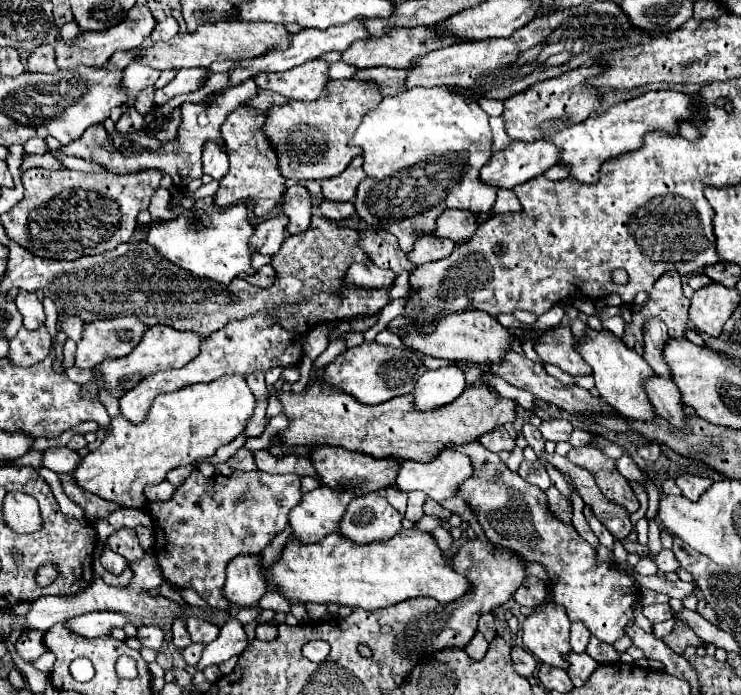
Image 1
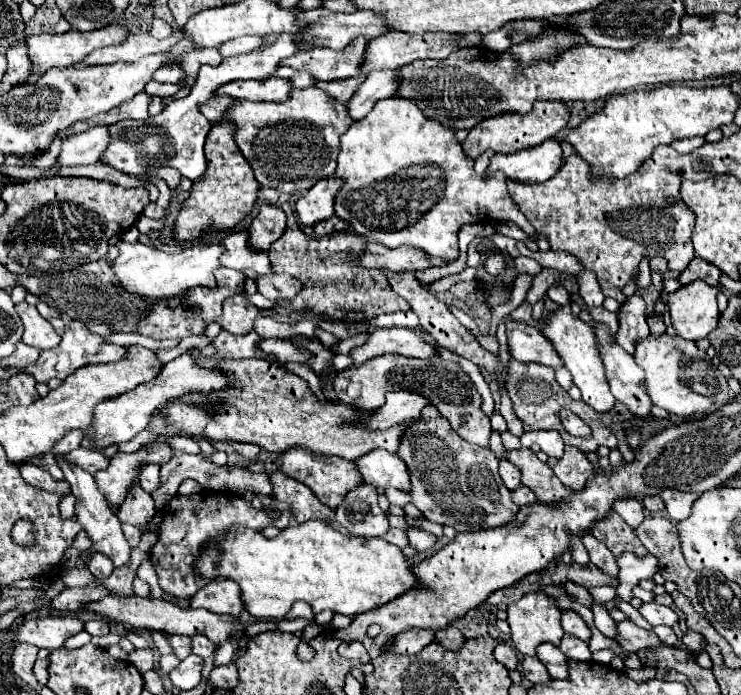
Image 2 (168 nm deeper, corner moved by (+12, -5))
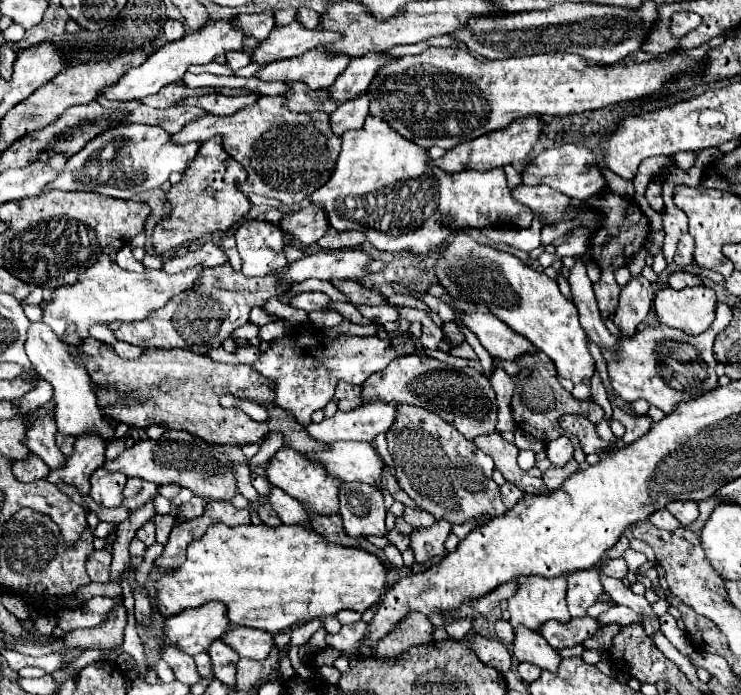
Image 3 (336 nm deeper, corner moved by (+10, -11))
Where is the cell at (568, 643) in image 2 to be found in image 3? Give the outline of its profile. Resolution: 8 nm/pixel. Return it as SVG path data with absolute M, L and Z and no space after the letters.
M586 617L586 619L572 619L568 625L548 623L548 627L542 629L542 635L554 649L566 649L580 645L582 641L592 637L598 629L602 629L602 623L596 621L596 617Z

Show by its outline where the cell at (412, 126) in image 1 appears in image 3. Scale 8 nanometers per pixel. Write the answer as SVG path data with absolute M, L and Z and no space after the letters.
M368 115L366 123L358 131L346 131L342 135L342 151L338 163L334 167L334 175L322 185L310 199L316 205L322 205L330 225L336 231L364 231L366 239L378 251L410 251L416 255L438 253L450 235L468 231L468 229L484 229L484 227L530 227L534 215L532 211L514 201L510 195L510 187L506 181L506 173L502 167L478 173L478 171L460 171L446 173L438 167L430 165L428 149L416 145L414 141L396 133L388 121L382 117Z

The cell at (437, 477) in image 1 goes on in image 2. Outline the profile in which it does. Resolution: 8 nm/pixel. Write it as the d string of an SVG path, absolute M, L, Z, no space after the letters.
M374 449L372 453L358 457L354 463L362 475L362 481L368 485L374 485L378 489L386 487L396 487L402 491L410 489L408 469L404 461L398 455L388 453L386 449Z

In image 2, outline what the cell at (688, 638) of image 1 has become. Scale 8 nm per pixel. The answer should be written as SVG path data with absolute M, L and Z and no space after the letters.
M624 619L624 621L620 621L620 623L616 625L616 637L614 637L614 639L618 641L618 645L620 645L624 651L632 651L632 653L636 653L636 651L640 651L640 649L648 649L648 647L658 647L658 645L662 645L654 631L646 631L646 629L642 629L642 627L634 625L634 623L628 621L628 619Z

